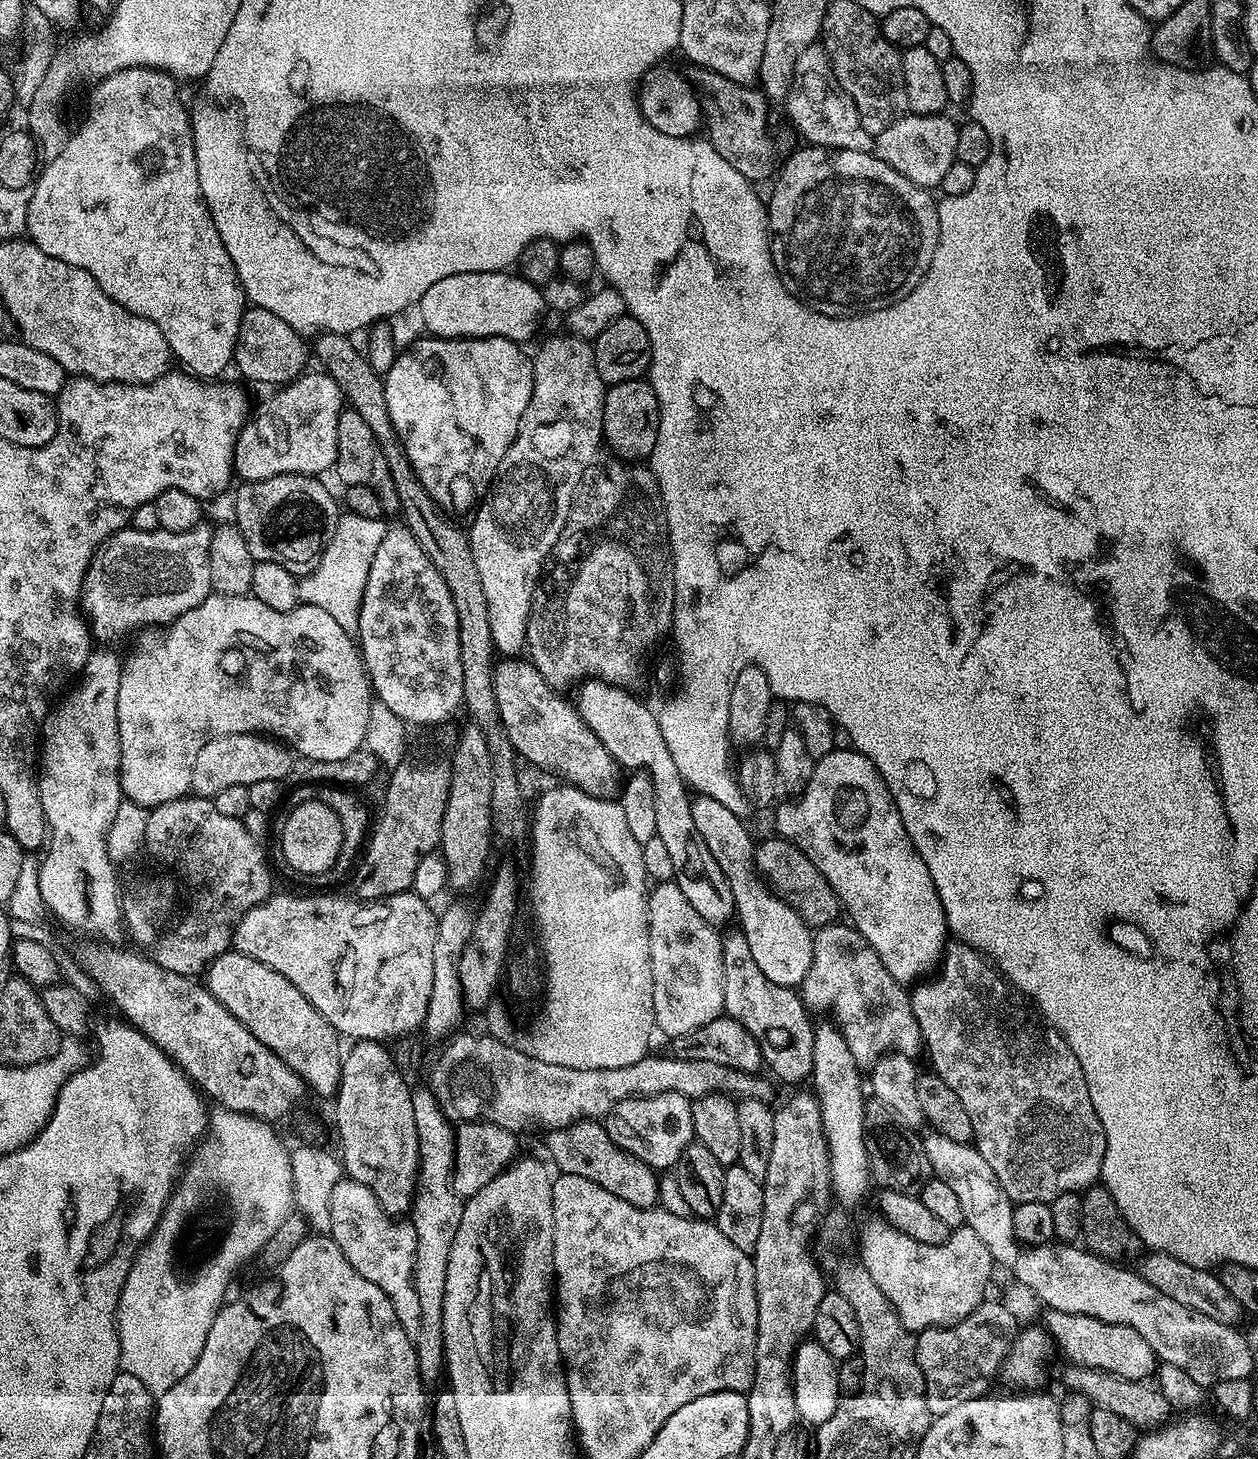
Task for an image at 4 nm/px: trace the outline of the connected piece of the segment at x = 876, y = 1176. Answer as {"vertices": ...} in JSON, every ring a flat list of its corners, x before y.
{"vertices":[[874,1098,864,1105,864,1141,872,1180,880,1183,881,1189,914,1196,923,1190,928,1180,933,1179,930,1158,926,1158,923,1139,915,1131,905,1128,894,1110,890,1110,890,1106,885,1106]]}

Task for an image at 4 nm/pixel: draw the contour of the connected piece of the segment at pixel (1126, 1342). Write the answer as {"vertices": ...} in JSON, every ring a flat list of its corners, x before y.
{"vertices":[[1053,1308,1047,1309,1043,1314,1043,1327,1047,1328,1055,1347,1059,1351,1061,1348,1077,1368,1101,1368,1104,1372,1118,1374,1122,1378,1144,1382,1158,1367,1154,1350,1150,1350,1150,1342,1146,1342,1146,1338,1142,1338,1138,1330,1130,1330,1130,1326,1066,1314]]}

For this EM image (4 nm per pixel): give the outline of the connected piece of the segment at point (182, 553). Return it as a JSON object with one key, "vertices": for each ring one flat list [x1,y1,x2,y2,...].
{"vertices":[[207,522,195,524,190,530,171,532,158,527,154,530,138,530,125,526,115,532,92,557,92,565,86,570,84,585,80,591,79,607,90,625,97,641,112,642,115,636,124,636,135,628,148,628,151,624,167,626,186,610,198,606,213,591,210,580,210,542,213,525]]}

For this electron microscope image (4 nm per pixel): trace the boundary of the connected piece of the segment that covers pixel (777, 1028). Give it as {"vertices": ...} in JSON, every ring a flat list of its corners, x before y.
{"vertices":[[740,930,725,931,722,936,722,986,724,1012,742,1022,742,1026,754,1034,762,1050,764,1068,788,1084,807,1081,814,1066,816,1029,813,1017,793,989,783,988,767,980,754,962,749,943]]}

